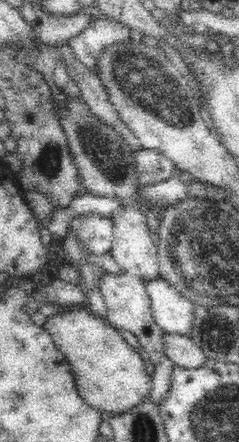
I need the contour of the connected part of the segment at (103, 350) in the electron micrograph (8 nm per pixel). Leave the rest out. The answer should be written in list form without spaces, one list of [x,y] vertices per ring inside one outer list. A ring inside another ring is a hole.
[[[86,305],[66,308],[62,313],[49,316],[41,327],[55,337],[56,348],[67,356],[79,395],[88,406],[100,412],[121,415],[148,398],[152,379],[146,372],[146,364],[136,350],[132,352],[118,329],[114,330],[104,319],[94,318]]]

